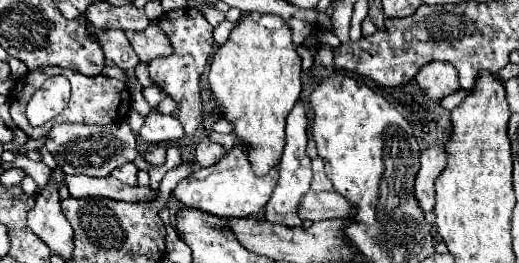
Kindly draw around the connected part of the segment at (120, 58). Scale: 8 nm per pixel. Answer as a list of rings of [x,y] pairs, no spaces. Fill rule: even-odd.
[[[89,25],[89,31],[99,39],[101,47],[105,51],[105,57],[111,59],[117,67],[127,71],[127,69],[135,69],[139,65],[139,57],[135,55],[135,51],[123,31],[95,31],[93,25]]]

